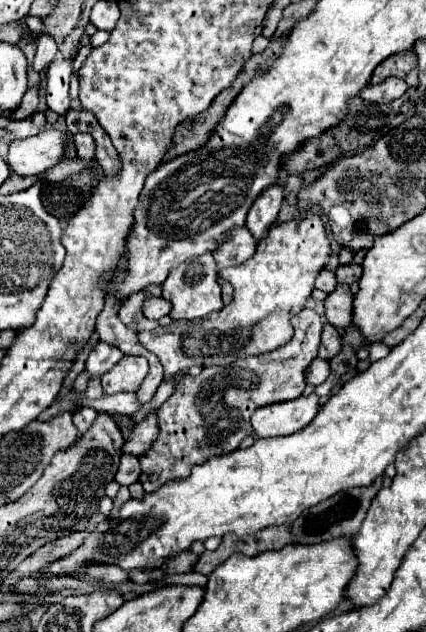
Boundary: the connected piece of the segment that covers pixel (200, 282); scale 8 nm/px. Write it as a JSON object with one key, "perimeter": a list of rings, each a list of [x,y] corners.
{"perimeter":[[[201,254],[173,268],[163,284],[163,298],[173,304],[169,312],[173,320],[195,320],[195,318],[203,318],[209,312],[221,310],[223,302],[221,302],[221,286],[217,282],[215,258],[211,254]]]}

